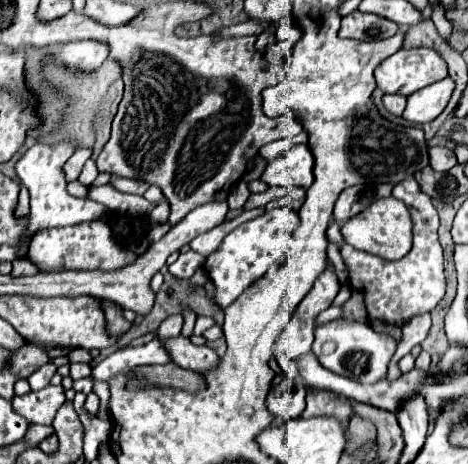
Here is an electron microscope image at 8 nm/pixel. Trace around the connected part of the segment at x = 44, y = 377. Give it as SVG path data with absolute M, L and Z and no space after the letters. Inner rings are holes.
M40 368L38 372L34 372L34 374L28 376L28 384L30 384L32 390L40 390L40 388L48 386L48 382L50 382L52 376L54 376L54 370L44 370L44 368Z

